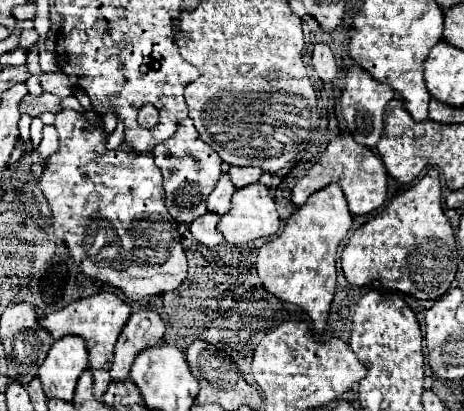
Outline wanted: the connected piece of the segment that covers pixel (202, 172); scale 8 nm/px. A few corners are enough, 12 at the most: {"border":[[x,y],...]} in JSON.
{"border":[[189,117],[155,145],[165,205],[193,221],[193,193],[211,193],[221,157]]}

